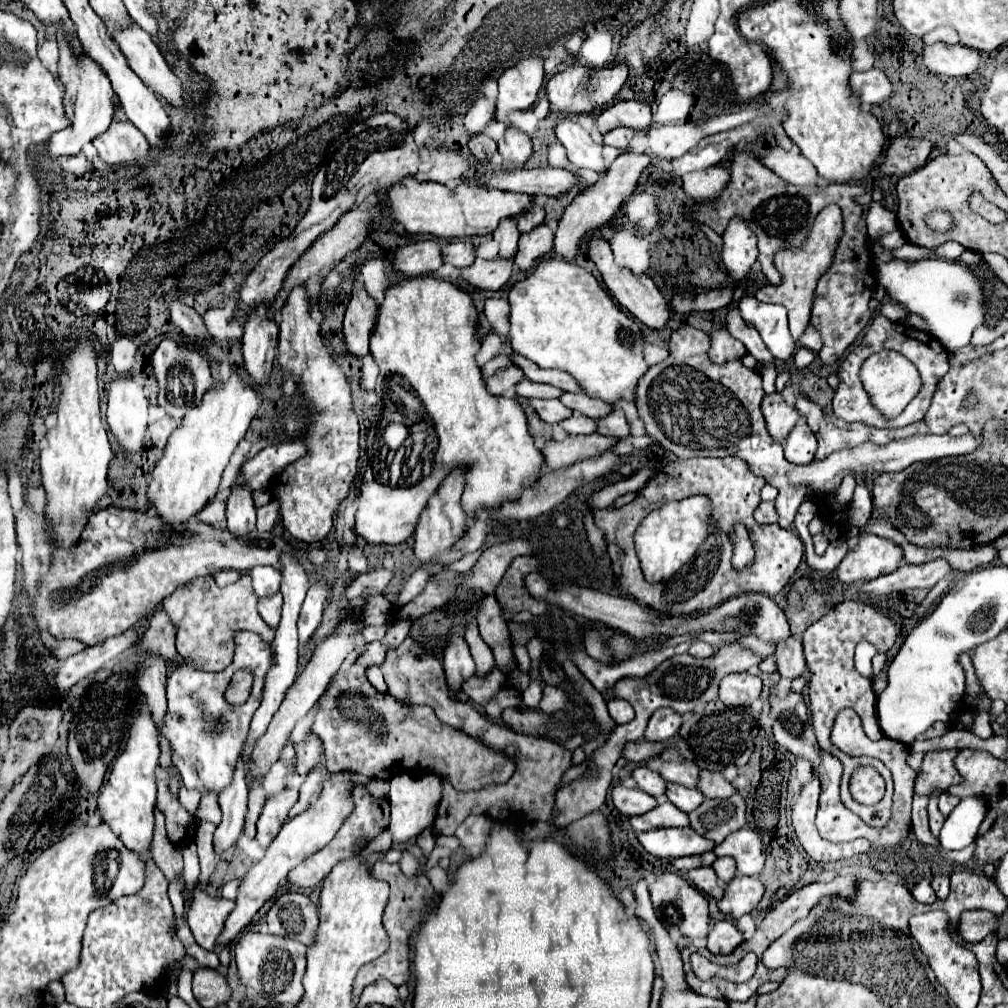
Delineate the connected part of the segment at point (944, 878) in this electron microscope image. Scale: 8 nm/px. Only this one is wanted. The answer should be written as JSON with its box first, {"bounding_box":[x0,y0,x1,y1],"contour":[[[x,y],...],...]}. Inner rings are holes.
{"bounding_box":[932,875,948,899],"contour":[[[940,875],[932,879],[932,889],[936,891],[938,899],[946,899],[948,897],[948,875]]]}

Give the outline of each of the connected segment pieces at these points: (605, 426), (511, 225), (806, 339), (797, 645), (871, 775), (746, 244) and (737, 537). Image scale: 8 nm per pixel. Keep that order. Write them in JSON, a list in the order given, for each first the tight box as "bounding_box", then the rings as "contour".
[{"bounding_box":[596,407,630,439],"contour":[[[614,407],[606,417],[598,419],[596,433],[610,435],[610,437],[618,437],[618,439],[630,435],[630,425],[628,425],[628,421],[624,417],[624,411],[618,409],[618,407]]]},{"bounding_box":[492,221,520,259],"contour":[[[502,221],[502,225],[498,225],[498,229],[492,235],[498,245],[500,245],[500,259],[512,259],[518,251],[518,237],[520,231],[516,229],[516,221]]]},{"bounding_box":[800,325,822,353],"contour":[[[810,325],[810,329],[806,329],[806,333],[802,335],[800,345],[806,347],[806,349],[810,349],[810,351],[814,351],[814,353],[818,353],[818,351],[822,349],[822,339],[818,337],[818,331],[816,331],[812,325]]]},{"bounding_box":[776,637,806,679],"contour":[[[794,637],[782,641],[782,645],[778,645],[778,649],[776,649],[776,665],[778,665],[778,673],[782,677],[788,677],[788,679],[800,677],[806,669],[802,643],[796,641]]]},{"bounding_box":[852,767,884,803],"contour":[[[862,767],[854,771],[852,777],[852,795],[856,801],[862,803],[878,803],[882,799],[884,793],[884,781],[882,777],[870,769],[870,767]]]},{"bounding_box":[722,219,758,281],"contour":[[[732,219],[724,233],[724,249],[722,249],[722,263],[724,271],[732,281],[740,281],[750,273],[750,267],[756,263],[758,249],[756,237],[742,225],[742,219]]]},{"bounding_box":[732,523,754,569],"contour":[[[742,523],[734,527],[734,557],[732,557],[732,567],[734,569],[744,569],[750,561],[754,559],[754,547],[748,539],[748,531],[744,529]]]}]

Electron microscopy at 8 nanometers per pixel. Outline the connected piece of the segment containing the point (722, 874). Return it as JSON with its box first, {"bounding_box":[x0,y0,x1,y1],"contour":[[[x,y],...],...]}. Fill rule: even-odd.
{"bounding_box":[712,857,734,883],"contour":[[[720,857],[712,863],[712,869],[716,871],[720,883],[728,883],[734,877],[734,859],[732,857]]]}

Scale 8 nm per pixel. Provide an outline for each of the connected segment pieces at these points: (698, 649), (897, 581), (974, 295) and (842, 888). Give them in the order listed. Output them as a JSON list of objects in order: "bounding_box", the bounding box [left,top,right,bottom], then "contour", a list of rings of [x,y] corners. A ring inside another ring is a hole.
[{"bounding_box":[688,643,714,659],"contour":[[[694,643],[688,651],[692,657],[698,657],[698,659],[704,659],[704,657],[710,657],[714,655],[714,647],[708,645],[708,643]]]},{"bounding_box":[860,559,950,597],"contour":[[[942,559],[924,563],[924,565],[902,565],[894,573],[866,581],[860,587],[860,593],[870,597],[870,595],[890,595],[894,591],[902,593],[906,589],[928,589],[930,591],[948,573],[950,573],[950,567]]]},{"bounding_box":[876,259,984,353],"contour":[[[892,259],[890,263],[876,261],[876,267],[878,285],[882,285],[894,301],[904,303],[910,313],[926,319],[930,333],[944,345],[946,351],[954,353],[960,347],[970,345],[974,329],[984,323],[982,277],[978,277],[972,267],[944,259]]]},{"bounding_box":[718,875,858,963],"contour":[[[848,875],[848,877],[836,877],[836,879],[830,881],[830,883],[810,883],[810,885],[802,887],[800,891],[792,893],[790,897],[786,897],[782,903],[778,903],[774,909],[768,911],[768,915],[762,919],[762,923],[758,925],[758,929],[756,929],[756,933],[754,933],[754,937],[752,937],[750,941],[744,941],[744,943],[742,943],[734,953],[730,953],[730,955],[718,955],[718,961],[728,961],[728,963],[740,961],[746,951],[754,951],[754,953],[758,955],[758,959],[762,959],[764,949],[766,949],[774,939],[778,939],[786,929],[790,929],[790,927],[794,925],[794,921],[806,917],[808,911],[814,907],[814,903],[818,903],[818,899],[820,899],[822,895],[838,893],[838,895],[842,895],[842,897],[850,897],[850,893],[854,893],[854,881],[858,881],[858,877],[856,877],[856,875]]]}]

